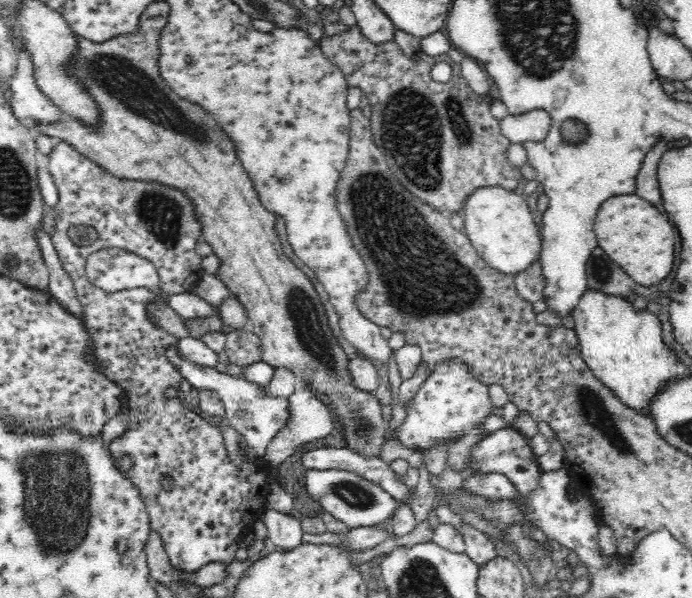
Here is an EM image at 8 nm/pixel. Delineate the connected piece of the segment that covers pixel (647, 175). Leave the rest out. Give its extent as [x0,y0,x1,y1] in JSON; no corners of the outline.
[635,141,667,214]

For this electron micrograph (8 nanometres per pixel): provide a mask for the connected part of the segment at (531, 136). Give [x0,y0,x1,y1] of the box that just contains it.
[501,110,551,143]

